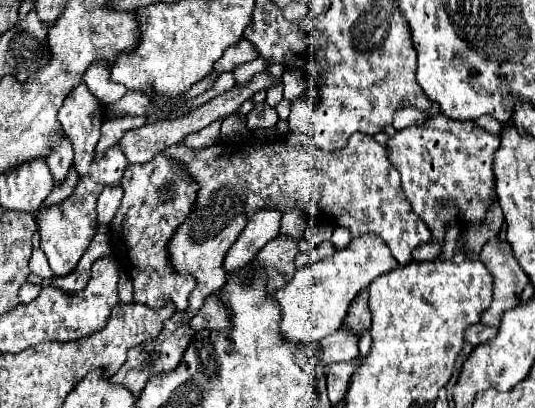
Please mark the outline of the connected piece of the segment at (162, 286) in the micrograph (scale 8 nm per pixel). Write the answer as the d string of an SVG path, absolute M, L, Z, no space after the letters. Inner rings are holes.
M160 151L158 157L152 157L152 161L144 165L128 165L120 185L124 189L124 199L110 223L112 253L120 269L132 277L134 301L160 309L166 299L174 299L176 309L186 309L188 295L192 293L196 281L188 275L176 275L168 257L168 241L192 211L198 181L188 175L178 159L170 159L164 151Z

